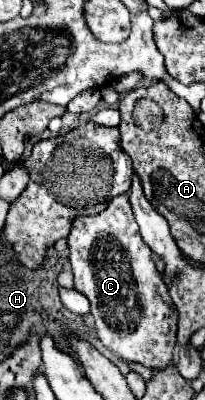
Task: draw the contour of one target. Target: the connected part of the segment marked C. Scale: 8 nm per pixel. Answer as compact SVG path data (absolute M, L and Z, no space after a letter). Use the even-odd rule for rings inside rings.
M119 195L117 199L111 199L109 207L99 215L77 217L67 241L69 261L75 273L75 289L83 293L91 303L91 315L95 319L99 341L125 361L135 361L153 369L167 367L173 361L179 315L173 307L173 301L169 299L169 291L161 279L161 273L155 269L151 249L141 239L129 197Z

